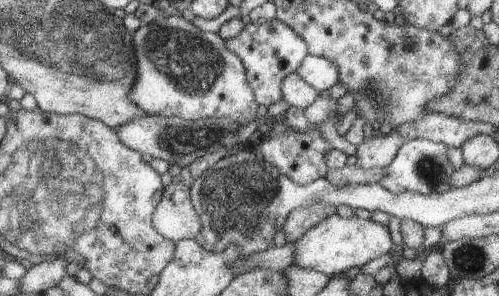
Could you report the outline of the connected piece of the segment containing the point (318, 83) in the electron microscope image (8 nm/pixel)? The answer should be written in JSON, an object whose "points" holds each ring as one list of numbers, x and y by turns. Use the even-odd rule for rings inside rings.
{"points":[[317,55,305,56,296,73,320,93,339,81,337,64]]}

